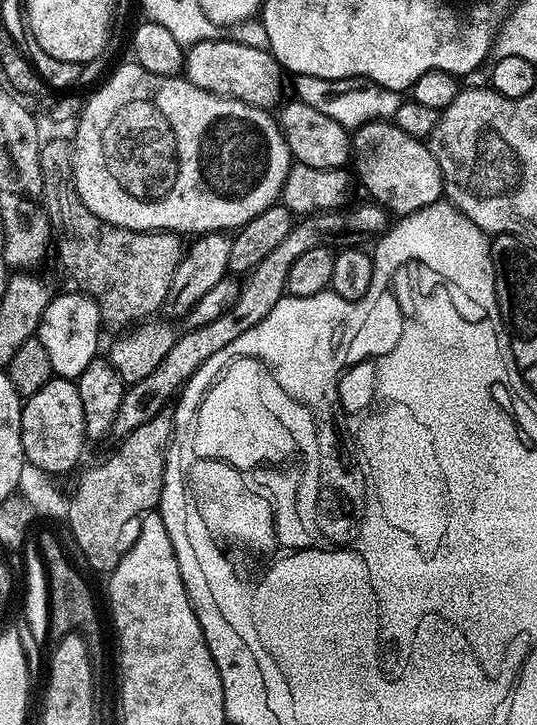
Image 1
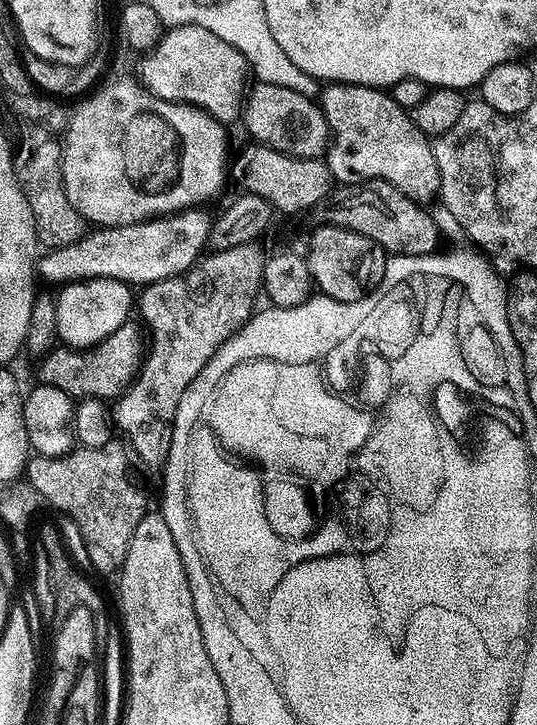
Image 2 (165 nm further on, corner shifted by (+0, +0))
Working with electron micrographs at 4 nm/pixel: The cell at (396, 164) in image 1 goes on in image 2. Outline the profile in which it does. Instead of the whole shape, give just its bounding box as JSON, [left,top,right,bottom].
[318,82,440,202]

